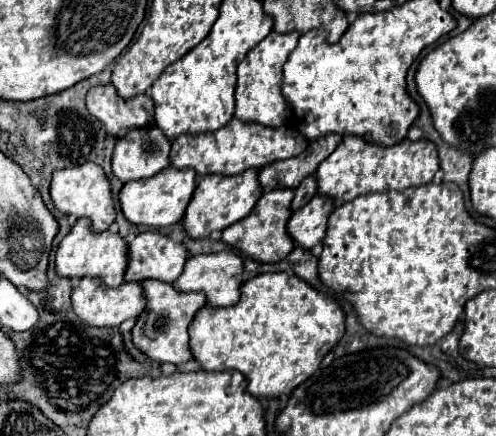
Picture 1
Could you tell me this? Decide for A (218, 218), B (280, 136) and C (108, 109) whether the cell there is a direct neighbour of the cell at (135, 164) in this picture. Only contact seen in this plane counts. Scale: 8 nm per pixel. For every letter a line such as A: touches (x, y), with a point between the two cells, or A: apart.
A: apart
B: touches (169, 153)
C: touches (134, 127)

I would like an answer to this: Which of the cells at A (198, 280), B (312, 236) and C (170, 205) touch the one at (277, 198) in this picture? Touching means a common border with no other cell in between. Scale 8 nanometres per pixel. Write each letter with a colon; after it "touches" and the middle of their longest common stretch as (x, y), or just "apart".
A: touches (235, 251)
B: touches (288, 232)
C: apart

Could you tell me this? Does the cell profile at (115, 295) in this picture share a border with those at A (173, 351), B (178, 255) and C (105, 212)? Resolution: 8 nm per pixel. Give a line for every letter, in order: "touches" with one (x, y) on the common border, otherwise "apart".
A: touches (143, 298)
B: touches (131, 281)
C: apart

